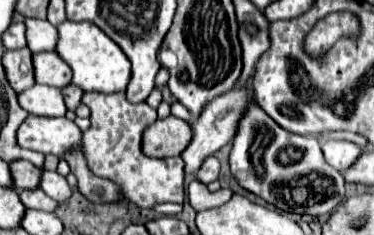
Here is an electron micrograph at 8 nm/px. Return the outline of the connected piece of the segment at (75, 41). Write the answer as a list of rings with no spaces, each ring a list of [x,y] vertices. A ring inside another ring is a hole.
[[[65,20],[57,26],[59,42],[57,54],[71,66],[73,70],[73,84],[83,88],[85,92],[125,92],[127,82],[131,80],[131,62],[123,50],[99,30],[99,26],[91,22],[71,22]]]

